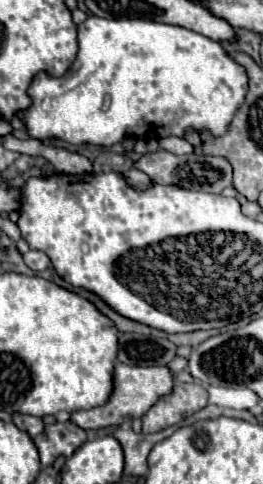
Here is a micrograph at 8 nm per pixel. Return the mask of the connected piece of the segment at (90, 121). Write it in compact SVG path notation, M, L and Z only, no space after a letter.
M87 16L87 20L77 26L77 44L77 58L63 76L39 72L27 90L31 106L21 110L17 116L31 138L59 138L69 144L89 142L113 146L129 136L185 136L187 130L209 130L215 136L223 136L235 110L243 104L247 94L245 70L227 56L219 42L181 26L139 18L115 20Z

